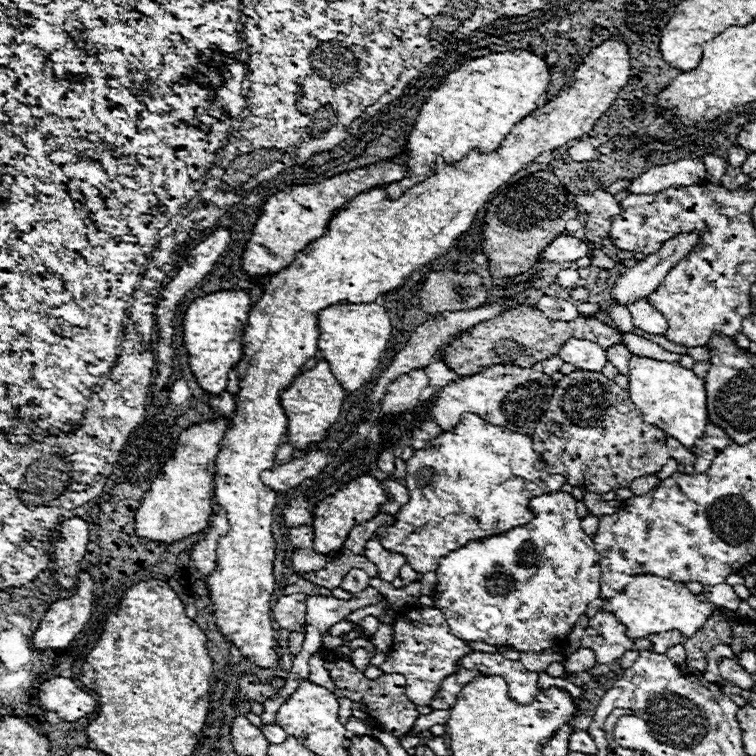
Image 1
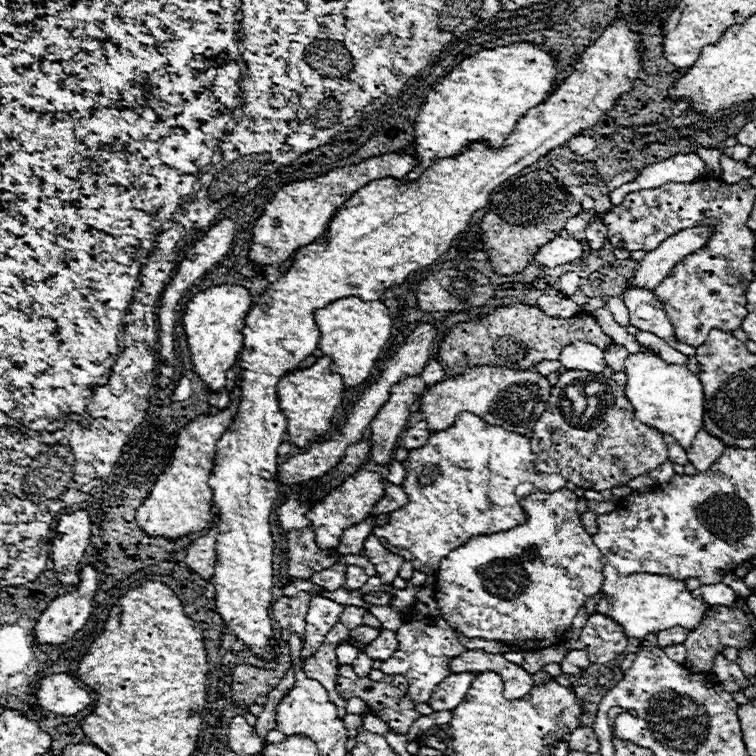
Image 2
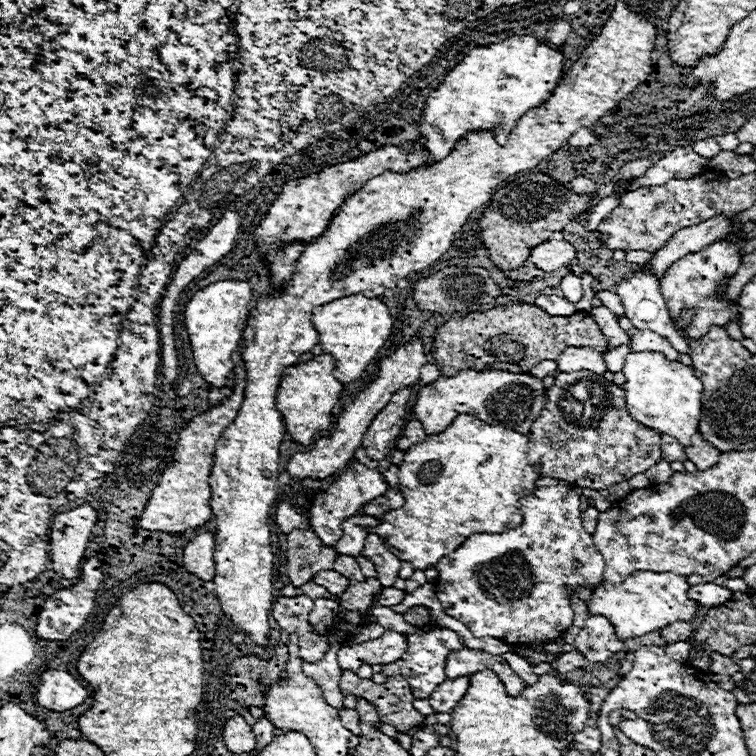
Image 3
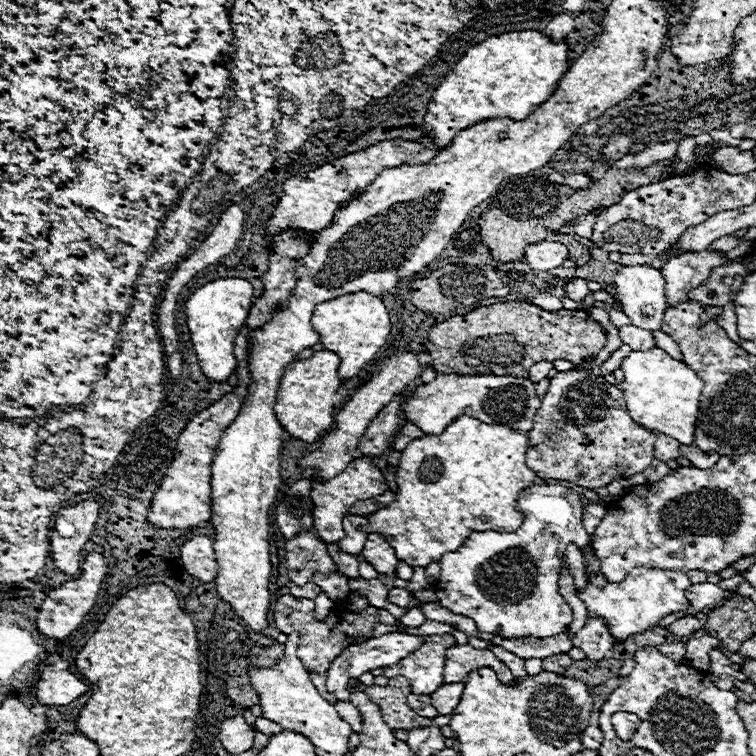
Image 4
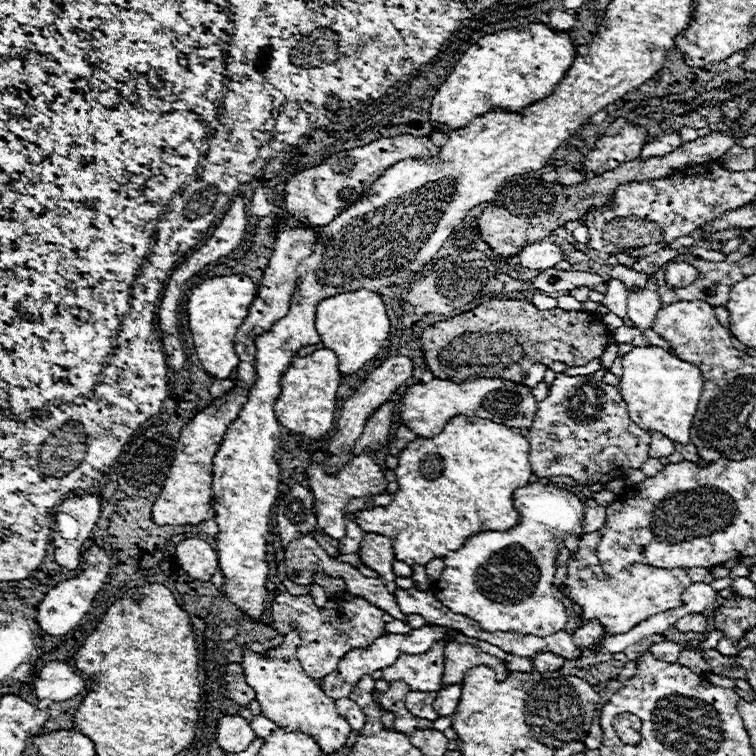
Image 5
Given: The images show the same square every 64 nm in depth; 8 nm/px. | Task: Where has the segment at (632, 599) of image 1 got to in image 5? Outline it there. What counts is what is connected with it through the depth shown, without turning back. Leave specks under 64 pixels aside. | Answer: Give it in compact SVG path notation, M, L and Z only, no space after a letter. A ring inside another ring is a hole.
M584 534L578 542L578 552L568 560L568 580L566 580L566 596L576 600L584 614L584 620L602 620L608 634L626 634L642 620L648 620L654 614L680 608L682 592L692 584L686 570L682 568L654 568L644 564L634 564L628 568L628 578L624 582L612 582L604 572L596 558L596 546L600 542L600 534Z

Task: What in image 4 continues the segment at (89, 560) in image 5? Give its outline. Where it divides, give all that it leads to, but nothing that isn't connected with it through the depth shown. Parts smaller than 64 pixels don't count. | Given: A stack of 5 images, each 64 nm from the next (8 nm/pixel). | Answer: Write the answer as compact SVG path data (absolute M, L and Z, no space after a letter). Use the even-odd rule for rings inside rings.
M98 552L88 554L84 558L84 562L82 562L82 572L80 572L80 576L76 580L70 580L66 584L62 584L60 588L50 590L46 594L46 600L42 602L42 608L38 612L38 630L44 636L56 638L56 640L62 640L62 638L70 636L82 624L84 616L92 610L96 594L100 590L100 584L102 584L102 578L106 576L106 572L108 572L108 562L104 560L104 556L98 554Z

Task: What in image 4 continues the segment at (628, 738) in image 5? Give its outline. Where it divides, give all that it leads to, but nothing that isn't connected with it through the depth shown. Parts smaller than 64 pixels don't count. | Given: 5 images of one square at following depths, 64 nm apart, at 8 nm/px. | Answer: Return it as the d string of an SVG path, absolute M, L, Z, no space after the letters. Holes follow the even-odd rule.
M616 712L616 714L612 714L612 726L614 726L616 734L624 742L628 742L638 726L638 716L634 716L632 712Z

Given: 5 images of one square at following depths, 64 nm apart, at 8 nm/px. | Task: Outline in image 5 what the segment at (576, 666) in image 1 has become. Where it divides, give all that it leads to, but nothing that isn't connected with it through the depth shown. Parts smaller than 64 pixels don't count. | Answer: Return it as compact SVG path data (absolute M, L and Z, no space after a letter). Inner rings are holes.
M546 652L542 656L534 656L534 668L538 672L554 672L554 670L560 670L564 666L566 658L558 656L558 654L552 654L552 652Z

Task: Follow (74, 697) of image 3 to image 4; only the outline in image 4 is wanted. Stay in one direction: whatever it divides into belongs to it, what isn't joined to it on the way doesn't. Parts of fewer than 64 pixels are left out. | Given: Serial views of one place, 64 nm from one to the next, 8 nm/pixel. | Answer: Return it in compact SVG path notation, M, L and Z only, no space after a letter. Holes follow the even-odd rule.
M46 666L38 680L36 698L42 706L66 706L86 694L88 686L80 682L72 672Z

